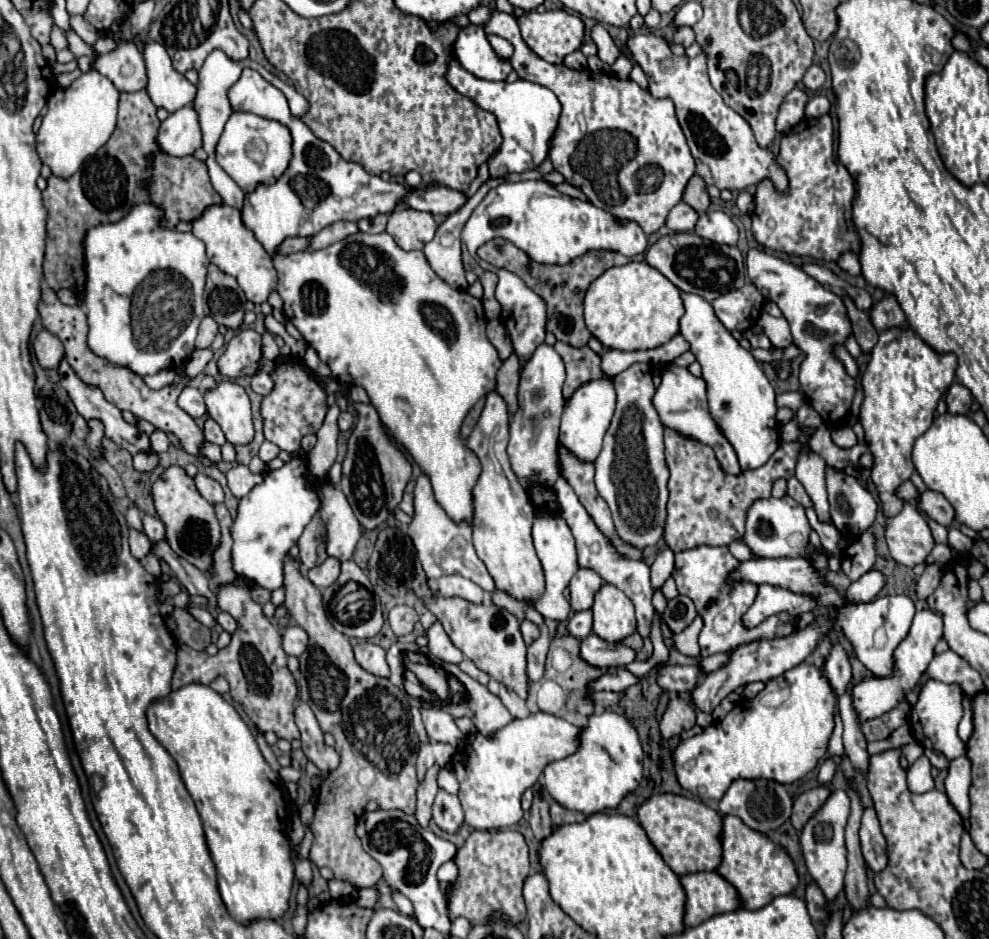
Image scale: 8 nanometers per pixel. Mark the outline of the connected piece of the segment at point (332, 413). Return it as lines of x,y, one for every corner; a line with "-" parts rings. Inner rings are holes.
332,405
326,413
326,419
322,423
322,427
318,429
316,437
316,447
308,453
308,475
310,475
310,483
320,483
326,479
328,469
332,467
334,459
336,459
336,439
338,439
338,407

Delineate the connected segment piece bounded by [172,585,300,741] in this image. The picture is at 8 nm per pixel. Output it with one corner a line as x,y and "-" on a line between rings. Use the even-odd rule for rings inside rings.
224,585
218,589
216,597
218,597
218,607
230,613
240,627
232,633
230,645
220,649
216,655
208,655
206,651
192,651
190,647
180,645
172,689
176,691
190,683
210,685
212,679
222,675
230,683
232,699
244,707
246,715
254,721
254,725
262,733
274,731
282,739
288,739
288,741
298,739
300,731
294,723
298,689
292,673
286,667
288,655
282,649
282,635
278,627
274,627
272,621
264,615
262,605
252,599
248,587
-
250,685
252,685
252,691
250,691

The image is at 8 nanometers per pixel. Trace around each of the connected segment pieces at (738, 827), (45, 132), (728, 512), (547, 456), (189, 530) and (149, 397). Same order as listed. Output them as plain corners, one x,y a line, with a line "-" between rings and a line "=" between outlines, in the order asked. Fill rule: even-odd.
726,815
724,817
724,831
722,831
722,863
718,873
732,883
742,899
742,907
746,909
760,909
768,905
774,897
788,895
798,885
798,875
790,855
776,845
768,835
750,829
740,817
=
98,71
82,73
68,89
54,91
48,99
48,113
36,133
38,155
56,177
74,175
88,155
94,155
112,135
116,127
118,91
=
820,425
808,439
806,443
798,443
798,441
792,441
792,443
782,443
776,453
766,461
766,465
758,467
758,469
750,469
750,471
742,471
738,475
728,475
726,471
722,471
714,451
708,447
708,445
702,445
702,443
696,443
692,439
684,439
682,435
676,435
676,431
668,431
664,429
664,443
666,443
666,461
668,461
668,467
670,467
670,481
668,481
668,489
670,489
670,501
668,501
668,519
666,519
666,531
664,531
664,539
668,543
668,547
678,553
678,551
686,551
686,549
694,549
694,547
700,547
700,545
710,545
710,547
718,547
718,545
730,545
732,541
738,541
742,539
744,535
744,523
746,523
746,513
748,513
748,507
758,501
758,499
768,499
770,497
770,491
772,491
772,483
776,479
790,479
794,475
794,467
796,467
796,461
798,461
798,455
800,451
806,447
810,451
814,451
816,455
820,455
828,465
832,467
838,467
838,469
844,469
848,465
854,465
858,463
858,455
866,453
866,443
864,443
864,437
862,437
862,431
858,433
860,435
860,443
852,449
840,449
832,443
830,439
830,429
826,425
=
542,343
536,347
528,363
520,373
518,383
518,411
510,419
510,443
508,455
516,477
522,487
528,489
532,485
532,475
540,475
544,483
552,483
560,477
560,461
558,461
558,425
564,409
562,385
564,385
564,363
560,355
556,355
554,347
=
172,465
152,485
152,499
158,517
166,527
166,543
176,555
198,567
208,581
212,581
212,555
220,545
220,525
214,507
198,493
194,479
188,477
182,467
=
44,287
42,291
42,299
40,299
40,319
44,323
44,327
56,335
62,343
64,343
64,349
66,349
66,361
72,365
72,369
76,371
76,375
86,383
86,385
94,385
98,387
106,401
116,405
120,411
130,411
134,413
136,417
140,419
146,419
150,421
156,429
162,429
166,433
174,433
180,441
182,441
182,447
186,453
190,455
196,455
200,457
206,465
210,465
208,459
204,459
200,453
198,453
198,447
200,443
204,441
204,435
200,431
200,427
194,423
194,419
182,411
176,403
180,391
186,387
186,381
180,379
176,381
172,387
164,387
164,391
152,391
140,375
134,375
132,371
128,371
126,367
116,367
112,363
108,363
106,359
100,359
98,355
94,355
88,345
86,345
86,333
88,333
88,323
86,323
86,313
82,311
80,305
74,305
74,307
68,307
64,303
60,303
60,299
56,297
56,293
50,289
50,287

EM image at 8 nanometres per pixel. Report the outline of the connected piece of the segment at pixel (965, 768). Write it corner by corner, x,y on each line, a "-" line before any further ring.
960,757
950,761
948,777
946,777
946,795
950,803
960,811
962,817
968,817
968,787
972,783
968,757

